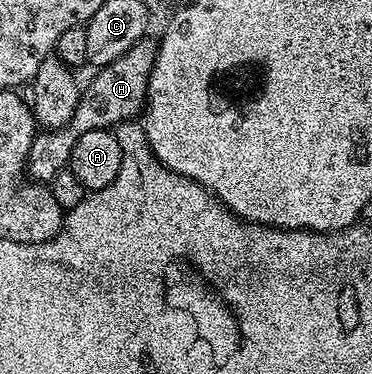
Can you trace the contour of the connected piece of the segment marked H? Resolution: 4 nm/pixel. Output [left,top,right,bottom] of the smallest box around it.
[26,38,158,185]

